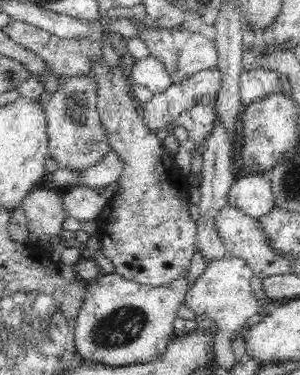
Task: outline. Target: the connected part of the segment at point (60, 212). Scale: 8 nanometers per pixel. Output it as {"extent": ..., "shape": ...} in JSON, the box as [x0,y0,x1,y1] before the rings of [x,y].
{"extent":[21,188,67,244],"shape":[[[36,188],[21,204],[27,220],[27,228],[39,238],[39,244],[48,244],[59,235],[67,217],[62,206],[62,196],[56,190]]]}

